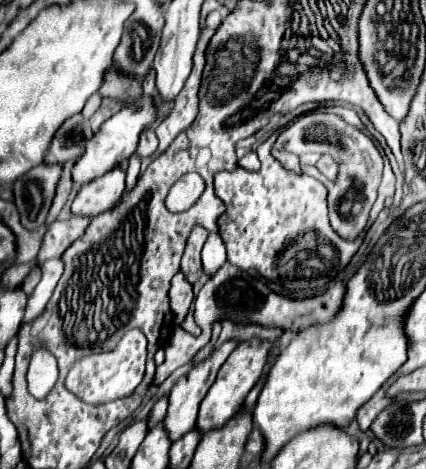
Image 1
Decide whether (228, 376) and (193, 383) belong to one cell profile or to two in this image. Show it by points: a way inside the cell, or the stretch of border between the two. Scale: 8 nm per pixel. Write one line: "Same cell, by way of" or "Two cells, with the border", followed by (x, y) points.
Two cells, with the border (195, 428), (201, 401), (208, 395), (219, 369), (227, 360), (227, 357), (235, 350), (238, 343)

